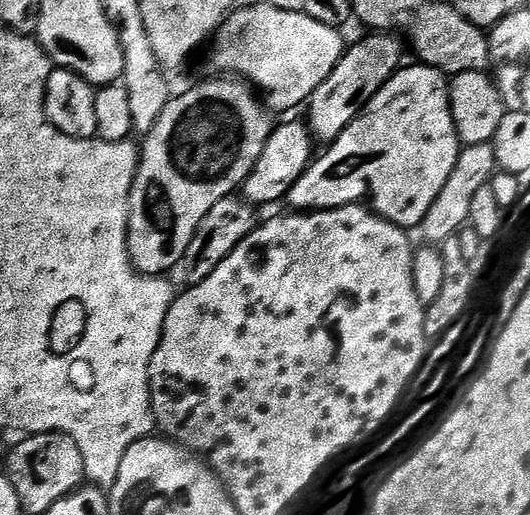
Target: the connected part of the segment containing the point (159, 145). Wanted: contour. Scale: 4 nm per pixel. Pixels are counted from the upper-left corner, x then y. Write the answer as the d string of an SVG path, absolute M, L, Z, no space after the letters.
M237 76L213 77L217 78L211 79L210 82L201 82L198 86L183 91L178 98L177 95L170 97L169 103L163 108L163 112L159 116L159 120L155 120L155 124L151 127L149 133L144 135L145 147L139 150L139 161L136 163L133 175L133 187L129 193L129 231L127 232L129 258L133 261L133 269L138 274L165 276L170 273L168 270L176 271L180 267L183 252L187 252L187 244L191 244L191 236L195 236L199 224L203 224L203 216L207 216L207 212L211 212L211 208L215 208L215 204L219 204L219 200L230 197L234 192L240 191L244 187L251 168L255 168L259 156L263 156L263 148L273 131L274 115L270 113L264 101L258 97L250 83Z

